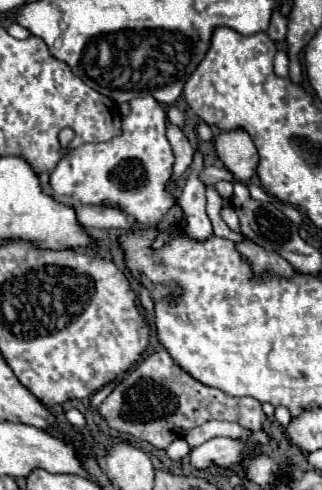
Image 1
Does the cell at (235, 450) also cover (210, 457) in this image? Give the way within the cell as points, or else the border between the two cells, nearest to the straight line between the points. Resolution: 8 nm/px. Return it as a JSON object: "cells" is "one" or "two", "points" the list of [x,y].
{"cells":"one","points":[[221,453]]}

